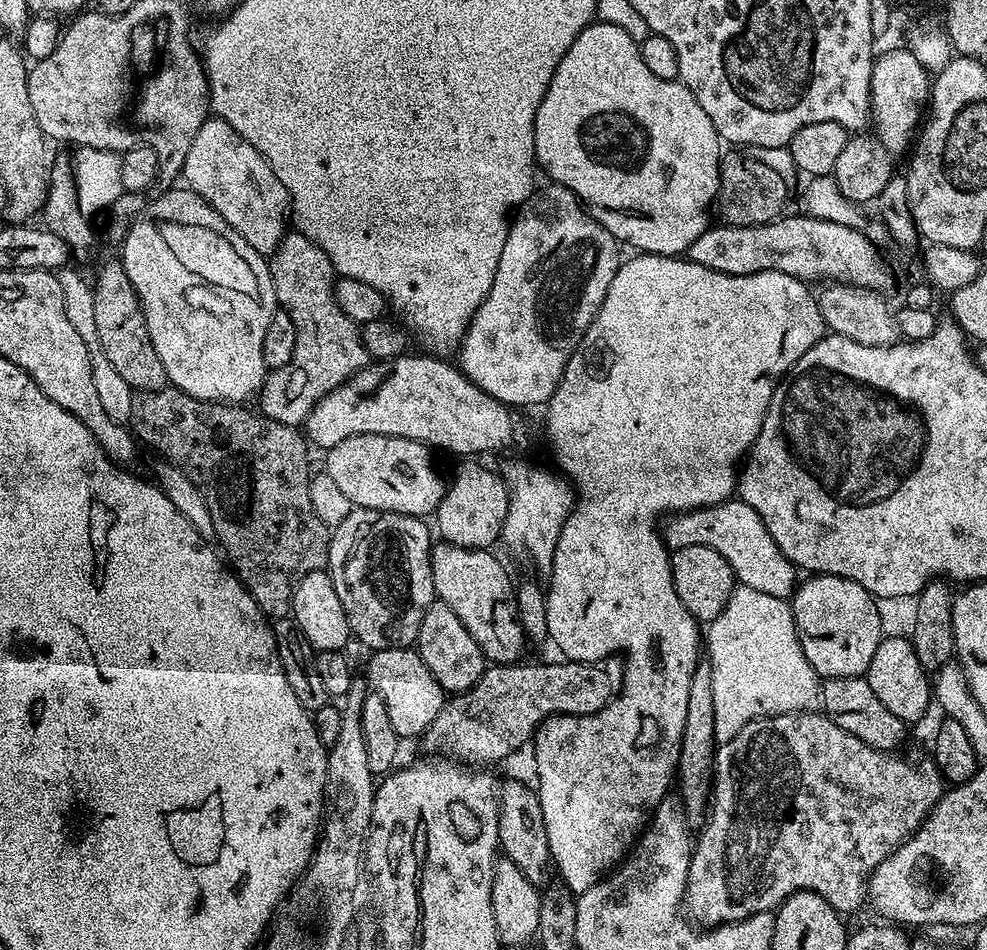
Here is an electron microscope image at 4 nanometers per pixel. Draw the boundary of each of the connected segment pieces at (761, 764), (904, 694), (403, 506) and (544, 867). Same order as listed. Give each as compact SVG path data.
M819 711L788 712L784 716L765 716L763 720L752 720L742 726L742 730L738 730L732 740L721 743L714 753L714 799L710 804L708 825L700 836L700 844L698 840L690 856L688 882L684 892L687 915L700 926L733 924L759 912L772 912L784 903L787 896L792 896L795 892L817 892L837 912L852 912L860 903L865 903L868 879L872 877L872 871L920 829L920 825L928 819L929 812L939 803L945 791L946 780L935 763L911 764L910 761L903 760L900 754L874 750L854 734L842 730L842 726L838 726L829 716Z
M892 634L885 635L881 640L866 673L870 687L885 704L886 710L898 714L898 718L902 718L909 726L915 726L927 714L928 703L933 703L933 685L928 676L929 673L922 666L922 662L918 662L918 654L911 639L907 635L892 636Z
M354 434L350 438L342 438L338 446L327 449L323 456L323 471L334 478L335 484L357 508L377 508L380 512L401 512L407 516L428 518L435 513L444 497L446 480L440 477L440 472L436 469L433 449L417 440L386 434Z
M508 780L505 784L503 781L499 785L498 795L500 798L500 848L503 855L510 862L514 862L514 866L518 866L518 870L522 870L522 874L526 874L526 878L534 887L543 889L549 883L548 868L550 872L552 855L546 838L546 822L542 818L540 797L533 789L531 792L520 780Z

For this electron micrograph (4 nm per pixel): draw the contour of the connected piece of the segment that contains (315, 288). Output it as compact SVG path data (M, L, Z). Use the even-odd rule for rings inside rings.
M285 231L282 242L270 257L270 267L274 294L279 307L290 314L290 322L294 322L298 342L294 348L294 358L290 358L286 366L267 373L264 386L258 393L258 401L260 400L258 408L271 420L300 426L307 421L310 410L314 410L314 406L320 399L333 392L338 386L348 383L362 369L367 368L370 357L360 337L361 325L355 324L346 314L346 310L342 310L342 306L336 301L338 279L336 267L317 244L310 242L310 238L306 238L300 232Z

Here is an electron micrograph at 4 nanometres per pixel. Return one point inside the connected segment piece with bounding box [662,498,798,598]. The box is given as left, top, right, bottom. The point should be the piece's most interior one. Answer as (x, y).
(732, 527)

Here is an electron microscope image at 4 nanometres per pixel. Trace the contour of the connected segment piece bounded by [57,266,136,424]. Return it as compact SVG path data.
M72 266L62 268L57 276L59 286L62 288L63 301L66 303L66 318L74 325L74 330L82 336L82 342L86 343L87 352L91 354L92 373L94 374L94 386L97 387L98 398L101 399L102 406L105 407L106 414L119 424L129 423L133 414L133 406L136 401L134 389L123 378L118 370L114 369L110 360L106 358L105 351L102 350L101 338L98 336L98 326L95 325L94 313L94 290L91 283Z

